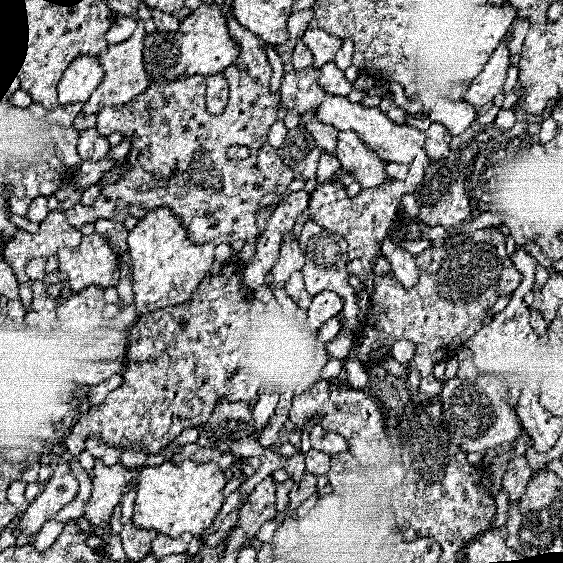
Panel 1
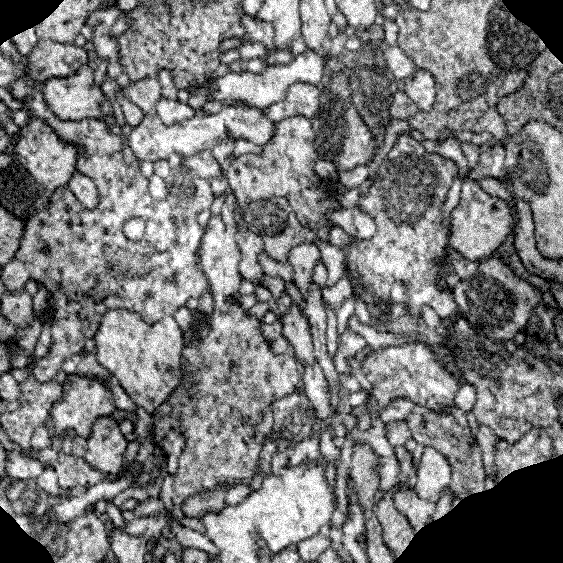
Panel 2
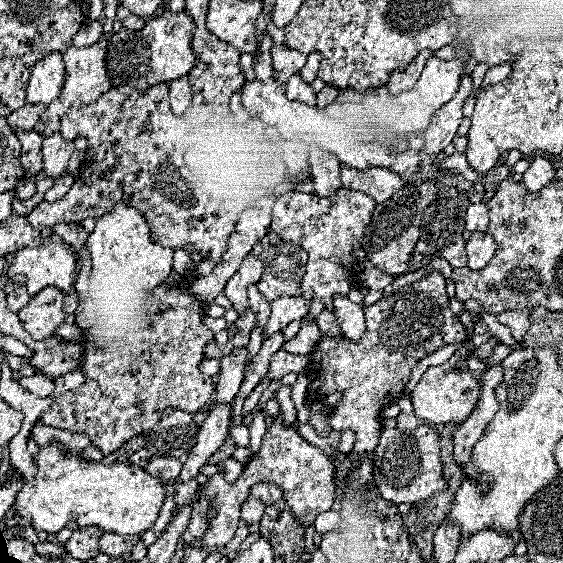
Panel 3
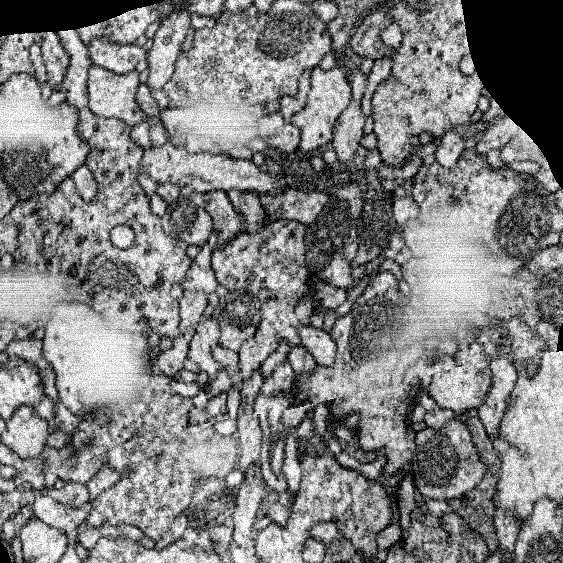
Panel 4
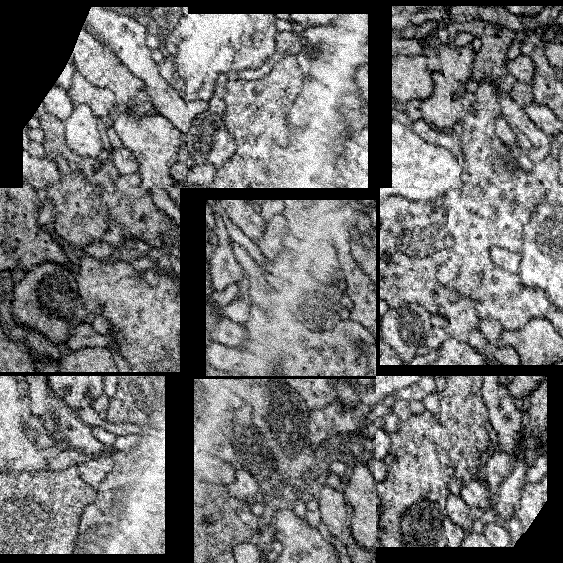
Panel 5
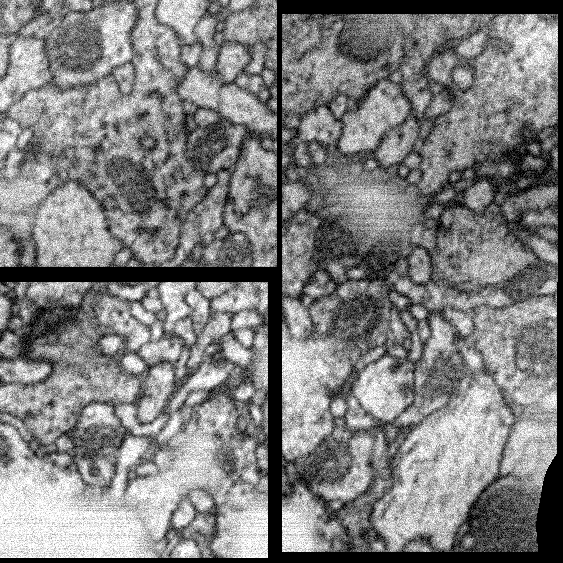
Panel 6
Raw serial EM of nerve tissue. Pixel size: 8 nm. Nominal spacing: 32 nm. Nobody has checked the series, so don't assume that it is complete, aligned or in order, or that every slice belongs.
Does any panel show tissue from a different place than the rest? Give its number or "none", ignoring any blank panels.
none

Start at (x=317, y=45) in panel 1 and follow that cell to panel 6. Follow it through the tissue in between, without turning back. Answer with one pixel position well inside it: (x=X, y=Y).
(x=234, y=58)

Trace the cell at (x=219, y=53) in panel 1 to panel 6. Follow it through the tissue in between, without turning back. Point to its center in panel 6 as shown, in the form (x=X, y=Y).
(x=87, y=46)

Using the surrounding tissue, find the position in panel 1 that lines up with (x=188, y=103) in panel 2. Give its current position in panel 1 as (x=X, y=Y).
(x=350, y=82)

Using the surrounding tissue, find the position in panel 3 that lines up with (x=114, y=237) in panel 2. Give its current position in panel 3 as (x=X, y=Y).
(x=177, y=153)

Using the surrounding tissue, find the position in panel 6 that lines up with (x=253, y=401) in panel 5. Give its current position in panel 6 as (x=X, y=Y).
(x=344, y=273)

